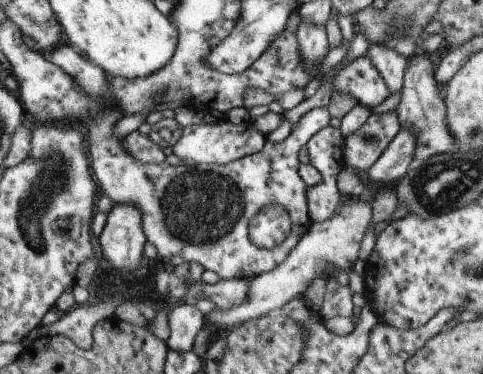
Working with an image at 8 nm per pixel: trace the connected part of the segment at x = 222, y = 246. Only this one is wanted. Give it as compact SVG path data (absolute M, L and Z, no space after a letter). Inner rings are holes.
M67 39L50 52L50 60L70 74L92 96L102 102L100 110L91 121L87 121L90 135L90 149L95 176L103 187L104 193L112 198L114 203L133 203L142 211L142 225L148 242L157 248L158 255L167 261L173 256L181 256L185 262L199 261L205 270L214 271L220 279L252 279L266 272L275 270L285 262L289 253L297 246L300 238L306 235L313 226L308 206L308 186L300 173L299 154L307 142L329 124L332 114L328 107L316 107L305 113L297 122L292 133L281 143L266 142L265 148L257 154L230 162L226 165L219 163L181 164L173 166L169 162L145 165L140 163L129 151L124 149L122 138L111 136L113 126L123 117L118 109L110 104L108 96L108 78L105 70L89 62L84 52L75 48ZM273 204L285 205L292 216L292 232L288 239L274 249L258 247L250 237L250 222L260 213L261 209Z

